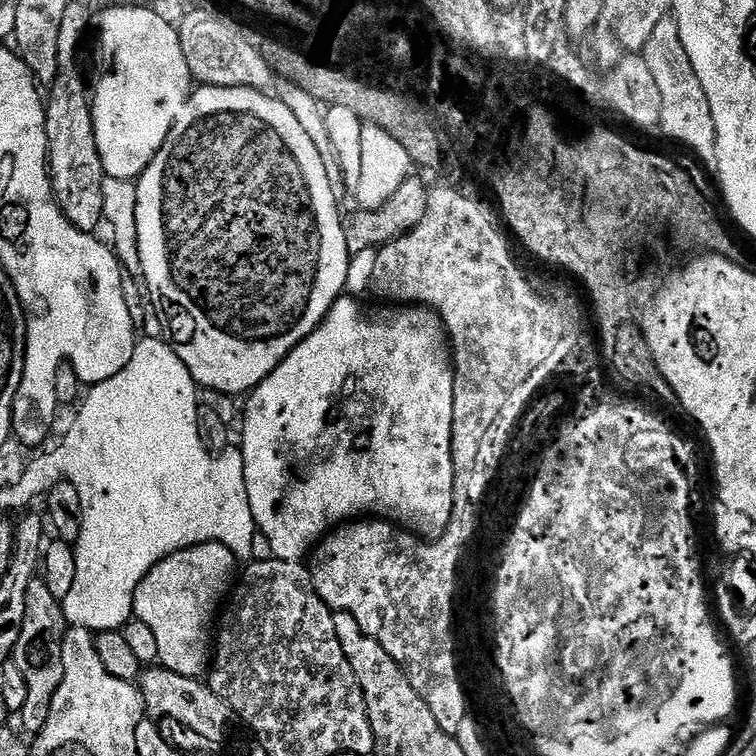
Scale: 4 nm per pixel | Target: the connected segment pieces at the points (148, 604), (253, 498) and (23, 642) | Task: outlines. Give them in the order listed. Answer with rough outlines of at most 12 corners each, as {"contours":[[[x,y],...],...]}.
{"contours":[[[195,544],[142,578],[132,611],[159,663],[209,671],[237,579],[227,546]],[[335,300],[247,397],[278,560],[450,526],[456,378],[423,306]],[[41,577],[28,583],[12,664],[29,736],[61,685],[68,623]]]}

